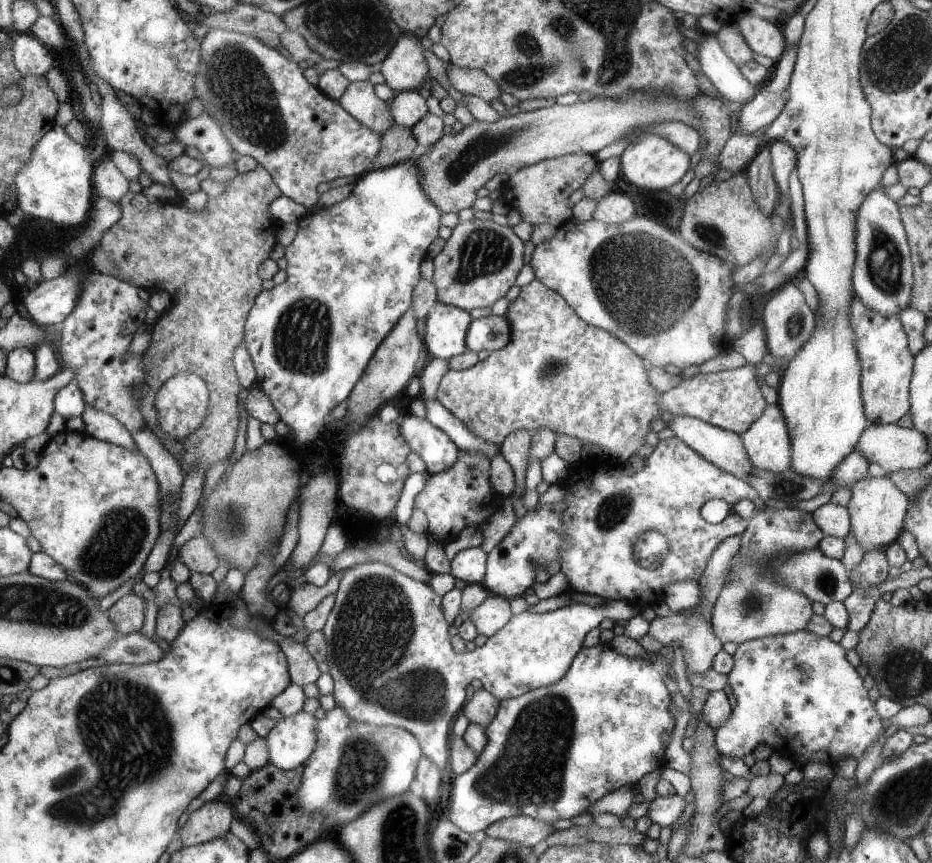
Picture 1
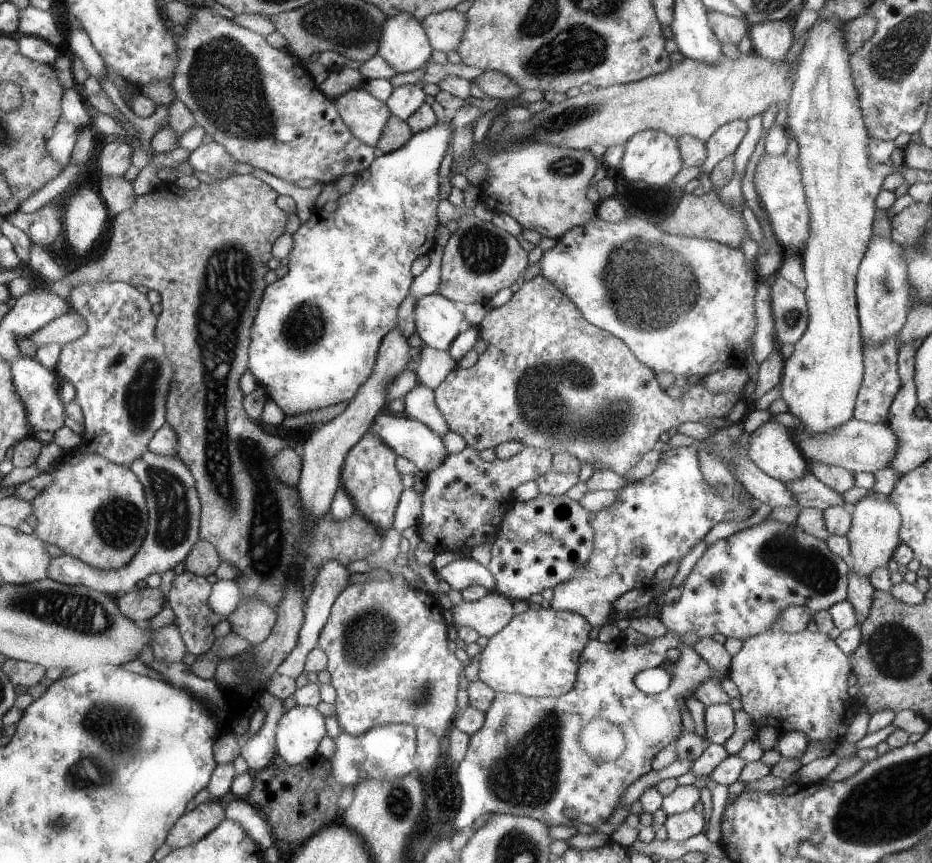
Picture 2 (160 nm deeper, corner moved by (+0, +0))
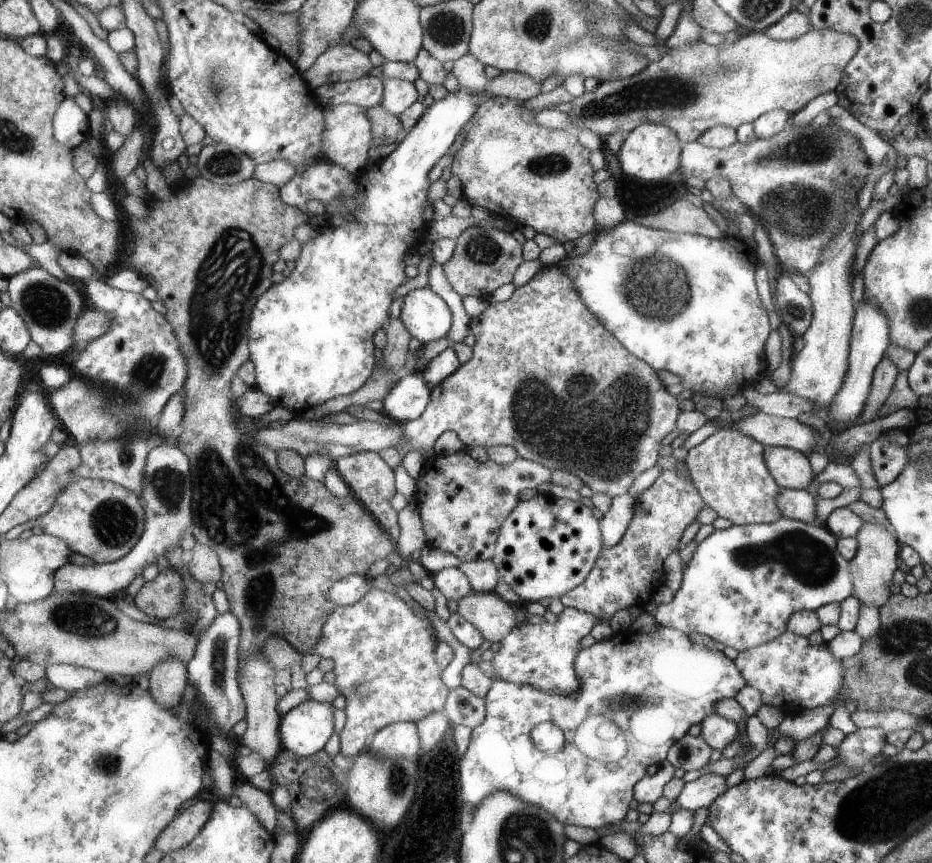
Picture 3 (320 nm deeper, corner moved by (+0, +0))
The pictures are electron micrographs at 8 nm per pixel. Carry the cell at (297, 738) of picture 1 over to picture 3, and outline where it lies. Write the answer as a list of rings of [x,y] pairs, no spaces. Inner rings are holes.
[[[308,699],[289,711],[280,725],[283,748],[301,758],[324,750],[335,733],[335,706]]]

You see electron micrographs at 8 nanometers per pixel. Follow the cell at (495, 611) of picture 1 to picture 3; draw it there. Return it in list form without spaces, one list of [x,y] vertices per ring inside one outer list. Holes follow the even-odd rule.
[[[493,591],[461,598],[457,601],[457,613],[491,643],[499,643],[515,626],[513,608]]]

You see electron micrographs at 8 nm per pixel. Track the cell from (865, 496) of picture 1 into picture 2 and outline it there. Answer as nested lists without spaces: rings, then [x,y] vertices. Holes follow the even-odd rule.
[[[868,490],[870,493],[858,500],[850,511],[850,527],[845,536],[848,540],[848,565],[859,576],[869,578],[875,569],[885,567],[889,558],[895,552],[900,539],[900,524],[902,518],[897,506],[886,496]]]

